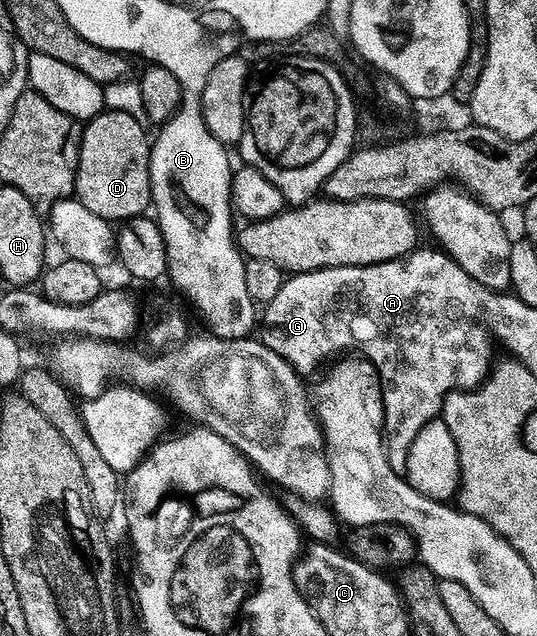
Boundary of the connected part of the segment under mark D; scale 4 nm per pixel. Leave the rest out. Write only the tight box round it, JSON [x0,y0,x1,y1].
[75,110,153,221]

